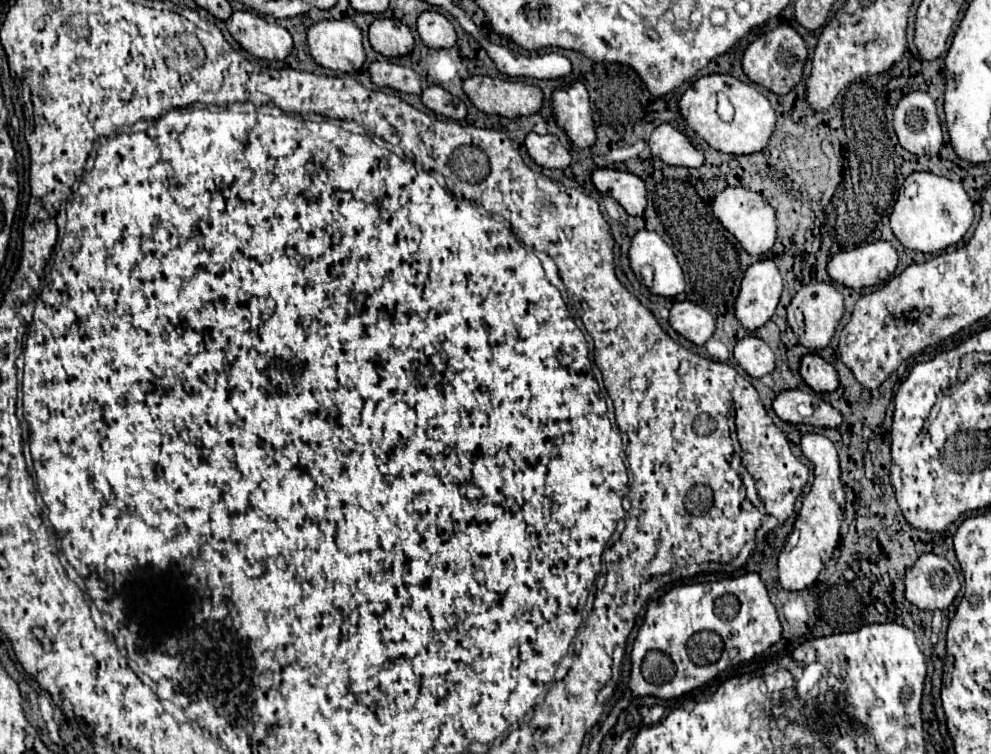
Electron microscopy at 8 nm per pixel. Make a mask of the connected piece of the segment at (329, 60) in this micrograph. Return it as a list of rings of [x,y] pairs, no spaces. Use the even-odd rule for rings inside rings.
[[[320,21],[308,29],[312,59],[336,73],[356,73],[364,61],[362,33],[350,21]]]

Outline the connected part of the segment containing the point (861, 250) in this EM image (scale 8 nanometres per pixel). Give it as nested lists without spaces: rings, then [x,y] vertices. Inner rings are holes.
[[[874,241],[832,257],[828,263],[828,273],[832,281],[860,289],[886,281],[896,267],[896,249],[888,241]]]

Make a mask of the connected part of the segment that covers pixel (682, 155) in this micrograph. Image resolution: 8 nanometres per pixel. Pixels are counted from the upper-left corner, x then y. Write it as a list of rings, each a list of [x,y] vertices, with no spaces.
[[[664,123],[654,129],[648,141],[652,155],[662,159],[666,165],[678,165],[678,167],[702,167],[704,165],[704,151],[694,147],[690,139],[680,133],[670,123]]]

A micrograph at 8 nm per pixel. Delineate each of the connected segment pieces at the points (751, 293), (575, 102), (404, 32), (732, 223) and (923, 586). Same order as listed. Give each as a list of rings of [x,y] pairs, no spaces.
[[[770,259],[754,263],[740,285],[736,299],[736,317],[748,331],[760,329],[774,315],[782,295],[782,275],[778,265]]]
[[[574,81],[566,89],[558,89],[552,95],[556,121],[568,133],[570,141],[578,149],[590,149],[596,143],[596,129],[592,121],[590,97],[584,83]]]
[[[376,19],[368,33],[370,45],[384,57],[410,55],[414,49],[414,37],[408,25],[398,19]]]
[[[726,187],[712,203],[714,215],[720,219],[720,223],[740,241],[740,245],[750,255],[764,255],[772,249],[778,237],[778,219],[776,211],[770,207],[770,203],[760,195],[744,187]]]
[[[934,553],[920,555],[906,571],[906,599],[918,609],[936,611],[946,609],[960,591],[958,573],[946,557]]]

